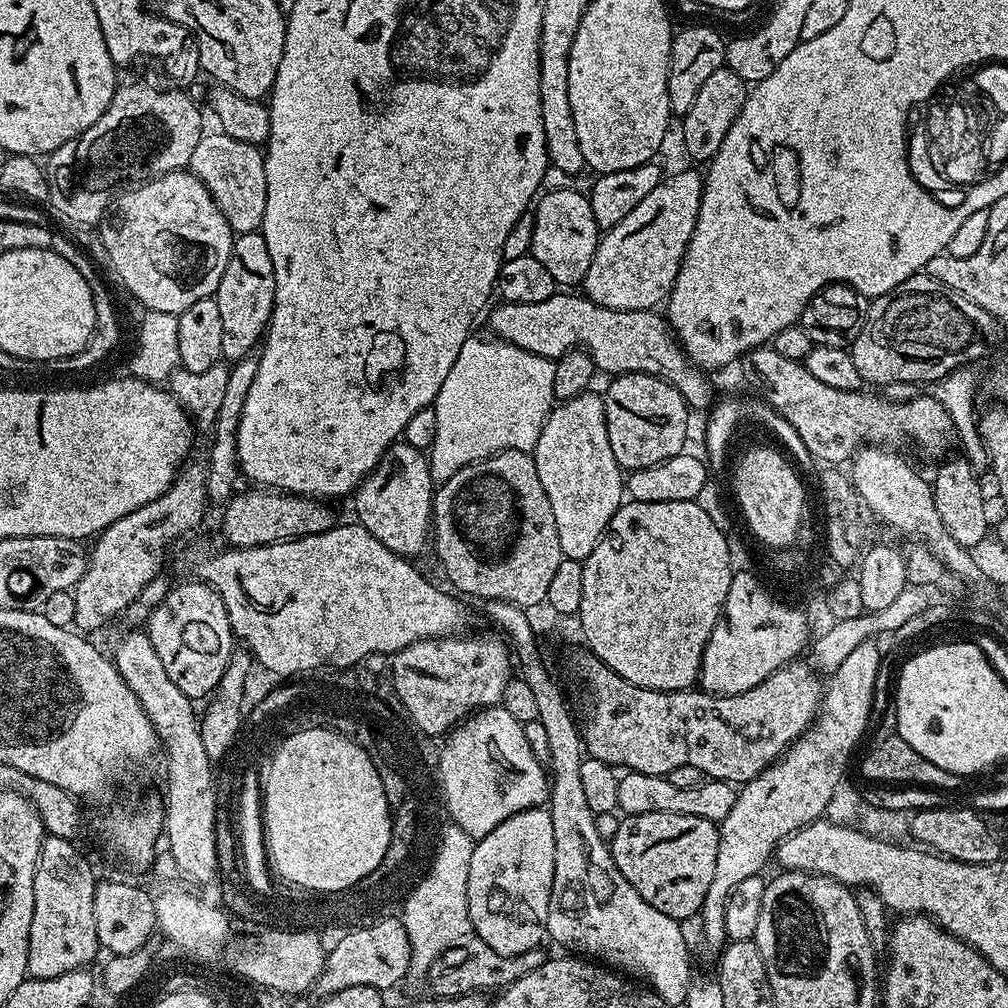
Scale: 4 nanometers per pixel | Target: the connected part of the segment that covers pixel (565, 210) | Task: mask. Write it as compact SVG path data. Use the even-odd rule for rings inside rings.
M572 187L548 188L535 201L534 211L531 213L533 232L530 255L538 258L538 262L542 262L546 270L550 270L560 286L583 285L586 270L590 270L590 262L594 262L594 254L602 235L598 222L594 222L594 210L588 196Z

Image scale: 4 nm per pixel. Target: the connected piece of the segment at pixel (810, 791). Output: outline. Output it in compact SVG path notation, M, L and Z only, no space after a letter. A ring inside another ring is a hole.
M861 642L855 643L855 648L853 653L846 658L846 662L842 662L842 666L838 666L836 672L831 673L830 679L832 680L828 684L828 689L823 689L822 699L818 704L818 711L811 724L804 729L796 740L793 740L791 744L788 745L783 756L780 757L776 763L765 768L762 774L758 774L751 780L750 783L743 785L736 793L736 801L734 802L734 807L730 809L730 814L726 816L724 820L719 821L718 827L720 830L720 841L718 842L718 862L714 862L714 882L710 882L710 890L706 890L706 898L704 899L704 904L700 907L698 915L702 918L703 926L703 943L708 943L710 947L716 948L715 950L723 949L726 943L726 935L724 933L723 919L726 916L727 899L730 898L732 888L738 886L744 878L750 878L751 876L761 875L764 863L768 859L773 859L774 853L779 849L780 844L787 838L787 836L792 836L800 828L805 828L808 824L813 824L815 820L821 819L828 811L828 803L831 800L831 795L834 794L834 788L838 786L840 781L845 779L846 774L844 771L848 768L848 759L852 756L852 751L856 748L856 743L864 736L864 731L868 728L868 715L872 712L872 695L876 692L876 682L878 680L878 674L880 672L880 652L877 646L872 642Z

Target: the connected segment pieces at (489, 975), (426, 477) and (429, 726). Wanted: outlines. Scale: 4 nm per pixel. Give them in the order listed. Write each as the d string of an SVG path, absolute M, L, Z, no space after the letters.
M469 938L460 944L455 944L453 948L447 948L442 955L427 965L428 984L432 987L431 995L436 998L447 998L450 996L466 996L469 994L487 993L487 988L503 990L518 978L526 978L530 970L538 970L546 959L543 947L526 950L517 956L507 957L505 954L498 954L492 950L486 942L477 938Z
M403 442L391 444L382 454L376 467L360 483L360 487L354 493L354 499L356 499L355 519L363 528L370 530L370 534L374 534L374 538L378 538L378 542L382 542L382 546L389 548L395 556L416 558L414 556L423 550L427 538L429 541L434 481L429 457L421 449Z
M492 636L446 639L418 640L390 660L391 691L400 700L400 708L408 711L409 718L416 723L415 731L428 738L443 737L472 713L497 707L514 672L510 648L503 639L495 640Z

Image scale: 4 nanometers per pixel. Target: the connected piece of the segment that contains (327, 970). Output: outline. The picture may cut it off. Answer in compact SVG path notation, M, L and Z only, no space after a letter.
M376 918L372 924L361 923L349 927L344 937L336 945L327 949L324 969L315 984L315 991L320 994L346 990L346 986L374 986L381 990L392 988L408 972L414 963L410 938L404 929L403 919L384 920Z

